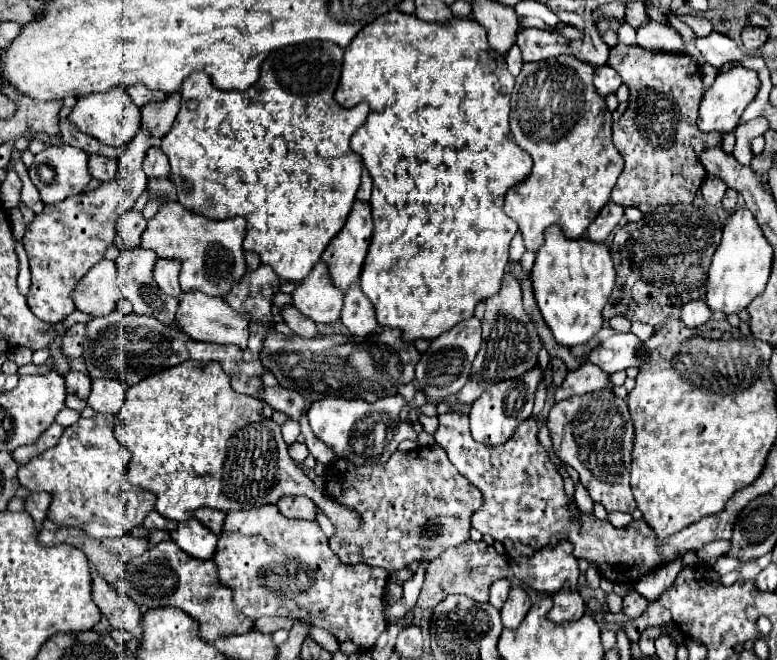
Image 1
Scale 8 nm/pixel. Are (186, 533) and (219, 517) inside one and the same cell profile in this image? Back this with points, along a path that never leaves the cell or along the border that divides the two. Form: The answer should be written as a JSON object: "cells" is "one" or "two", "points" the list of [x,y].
{"cells":"two","points":[[194,517],[196,519],[199,519],[199,522],[201,522],[201,524],[204,524],[209,530],[211,530],[213,534],[218,535]]}

